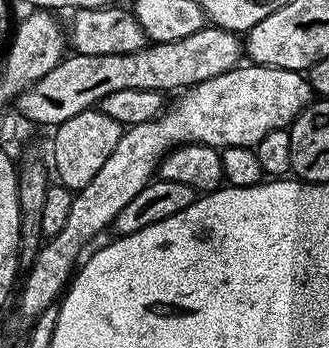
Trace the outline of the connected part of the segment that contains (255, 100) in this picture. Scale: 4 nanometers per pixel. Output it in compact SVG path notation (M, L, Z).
M239 65L228 73L220 73L220 77L212 77L183 90L175 99L178 100L171 107L169 104L157 119L126 127L120 141L116 141L116 149L112 149L96 177L92 177L88 185L77 188L64 229L60 229L58 235L49 236L39 246L34 264L25 272L26 280L25 275L21 280L16 303L18 299L18 315L26 325L33 324L46 309L55 306L75 274L78 254L105 227L107 230L113 224L116 213L120 213L140 189L151 183L158 164L168 152L183 147L185 143L203 143L205 147L219 149L253 147L260 137L272 133L272 129L289 128L298 114L310 106L312 92L309 78L303 72Z

